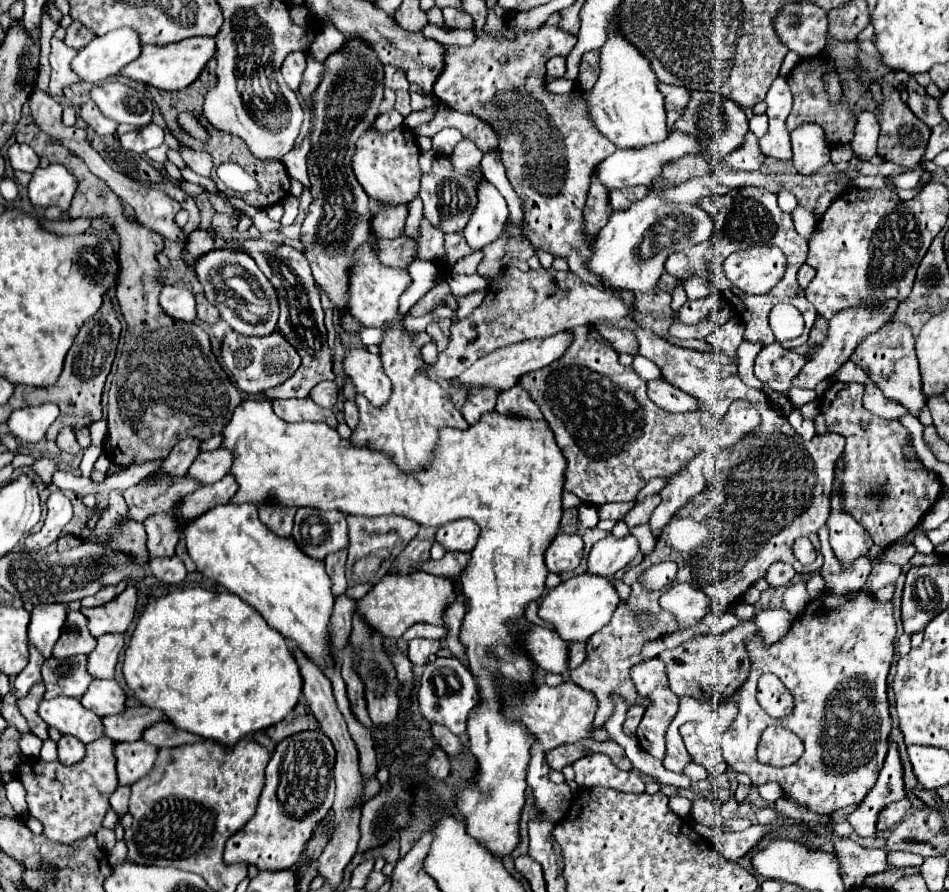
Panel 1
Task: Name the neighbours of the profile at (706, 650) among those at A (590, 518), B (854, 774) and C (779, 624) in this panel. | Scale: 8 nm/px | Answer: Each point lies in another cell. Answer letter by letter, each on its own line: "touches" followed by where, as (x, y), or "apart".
A: apart
B: touches (750, 663)
C: touches (756, 625)

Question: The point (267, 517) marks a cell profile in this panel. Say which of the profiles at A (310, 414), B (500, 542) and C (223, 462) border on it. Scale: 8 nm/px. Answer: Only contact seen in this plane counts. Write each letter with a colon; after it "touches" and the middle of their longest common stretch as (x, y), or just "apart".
A: apart
B: touches (278, 505)
C: apart

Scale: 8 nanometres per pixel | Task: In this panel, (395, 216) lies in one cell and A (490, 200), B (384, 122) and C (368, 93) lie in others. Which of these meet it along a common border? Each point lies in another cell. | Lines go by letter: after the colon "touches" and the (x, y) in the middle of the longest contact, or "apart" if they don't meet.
A: apart
B: apart
C: touches (374, 233)

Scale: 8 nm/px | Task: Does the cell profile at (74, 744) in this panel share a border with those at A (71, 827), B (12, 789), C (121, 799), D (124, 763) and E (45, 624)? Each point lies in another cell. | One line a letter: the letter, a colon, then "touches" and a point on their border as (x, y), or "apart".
A: touches (74, 763)
B: apart
C: apart
D: apart
E: apart

